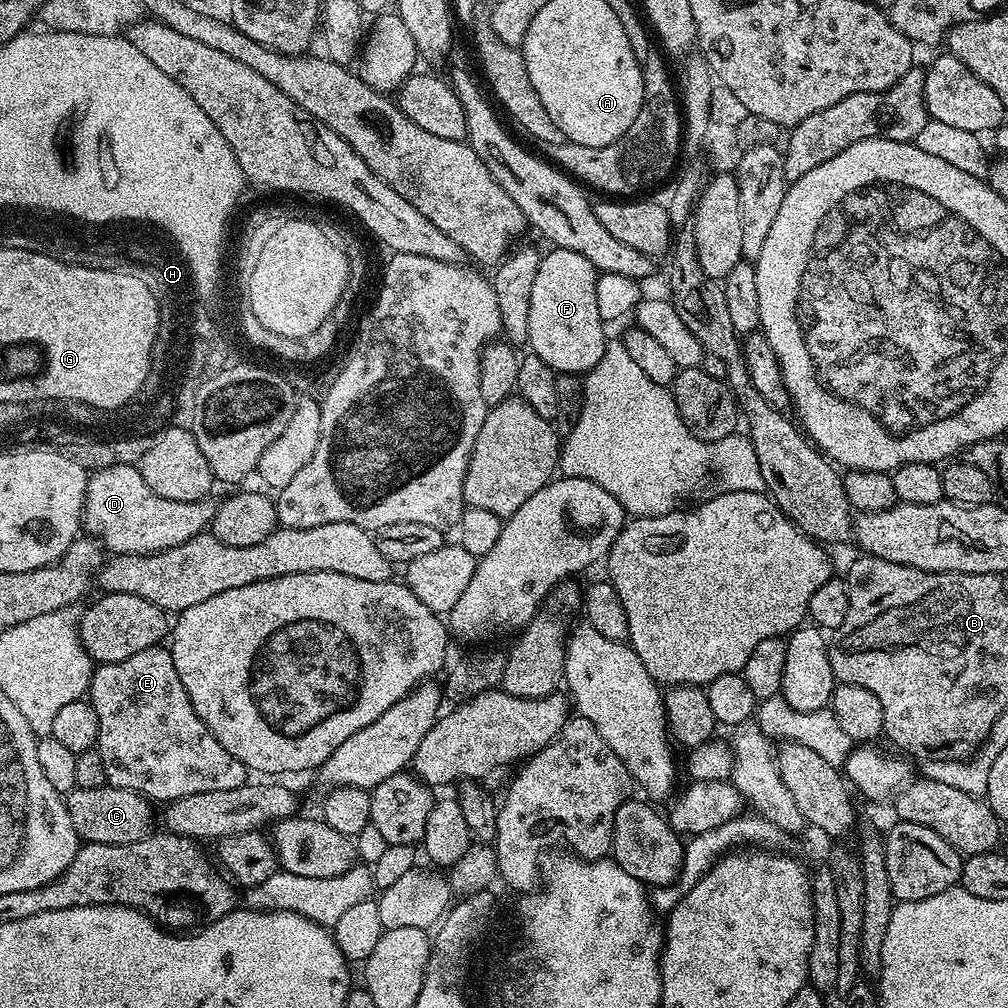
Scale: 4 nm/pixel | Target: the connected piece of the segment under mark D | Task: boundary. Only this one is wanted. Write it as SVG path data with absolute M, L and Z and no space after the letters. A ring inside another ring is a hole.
M134 464L97 468L88 478L82 528L89 537L98 538L109 553L150 554L190 542L190 538L211 525L216 506L217 501L212 498L174 502L174 498L154 494Z

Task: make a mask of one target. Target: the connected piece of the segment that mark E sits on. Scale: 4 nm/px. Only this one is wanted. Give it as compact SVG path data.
M167 647L141 650L123 662L96 664L92 669L92 683L88 685L87 695L98 714L96 748L106 765L108 783L114 787L136 791L152 802L171 802L186 798L186 794L206 794L206 790L234 790L249 783L248 767L238 762L238 758L234 758L234 754L230 754L230 750L226 750L226 746L222 746L222 742L210 734L206 722L198 718L186 694L186 686L182 686L178 670L174 670L174 658Z

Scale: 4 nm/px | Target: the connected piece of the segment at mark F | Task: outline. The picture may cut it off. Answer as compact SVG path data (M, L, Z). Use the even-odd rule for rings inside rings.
M557 248L541 257L538 275L534 278L530 292L530 314L528 315L527 332L531 353L542 358L556 373L572 375L586 374L597 365L605 353L607 337L604 336L606 322L601 318L596 301L596 284L598 271L590 260L576 252Z

